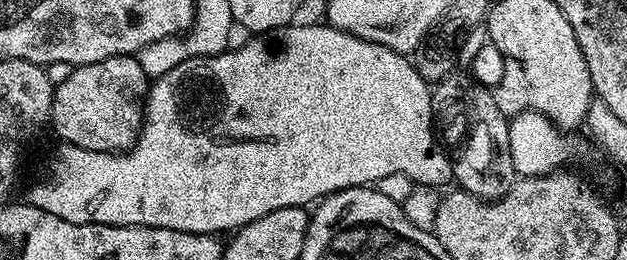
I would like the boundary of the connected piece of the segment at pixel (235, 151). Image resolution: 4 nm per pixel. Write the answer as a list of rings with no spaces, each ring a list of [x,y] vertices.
[[[291,24],[275,30],[269,36],[251,37],[251,42],[227,48],[224,53],[217,56],[184,60],[184,64],[176,64],[172,72],[164,72],[164,76],[153,79],[146,95],[142,130],[133,146],[125,152],[109,154],[65,144],[59,145],[59,150],[51,156],[50,163],[46,166],[46,175],[31,188],[29,205],[44,212],[52,212],[52,216],[60,216],[60,220],[68,220],[72,224],[98,222],[101,226],[155,226],[218,236],[221,235],[221,230],[239,230],[244,224],[252,224],[252,220],[260,220],[260,216],[268,216],[268,212],[276,212],[276,208],[309,207],[328,194],[335,194],[350,186],[376,184],[384,176],[393,174],[408,176],[411,182],[419,186],[449,187],[454,177],[454,167],[447,151],[434,143],[432,90],[420,76],[415,63],[407,55],[397,54],[392,48],[357,38],[355,34],[337,30],[329,24],[298,25]]]

